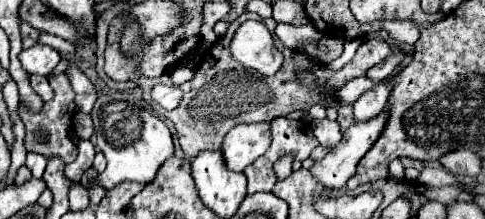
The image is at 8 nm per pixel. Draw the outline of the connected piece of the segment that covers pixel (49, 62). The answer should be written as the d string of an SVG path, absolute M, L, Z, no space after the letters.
M35 44L27 50L19 52L21 66L27 74L39 74L39 76L49 76L49 72L59 64L59 52L53 50L51 46L45 44Z

